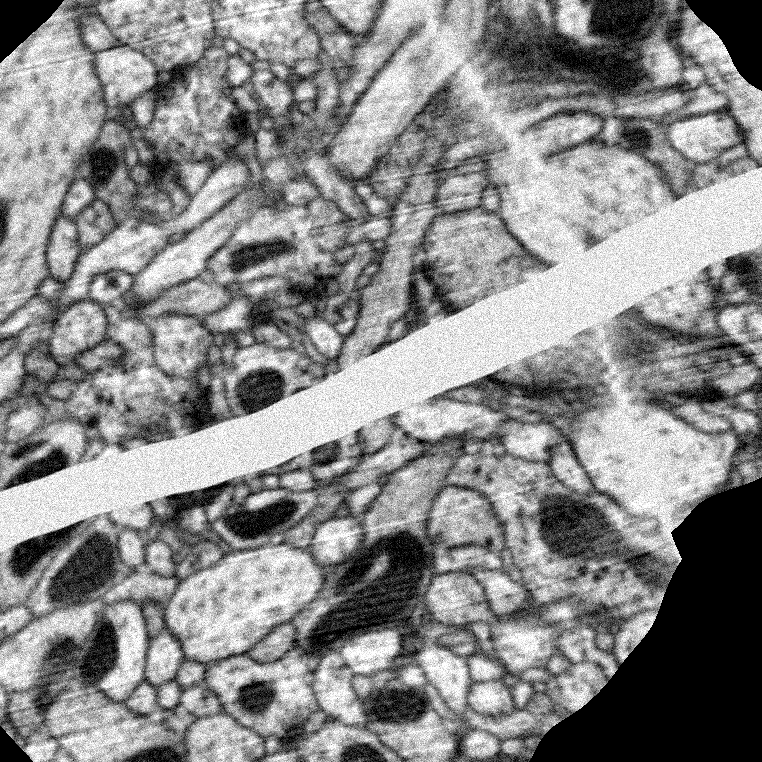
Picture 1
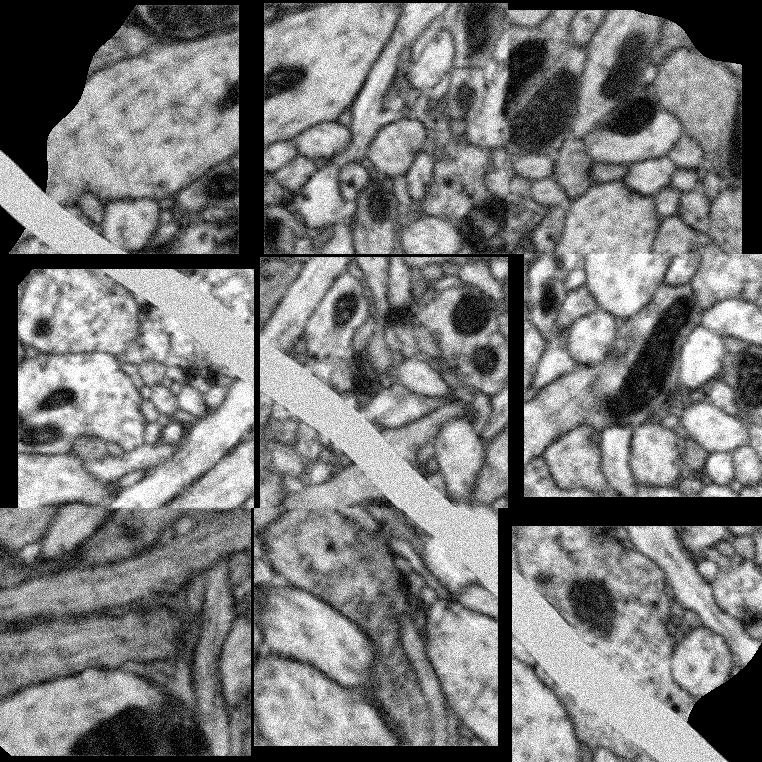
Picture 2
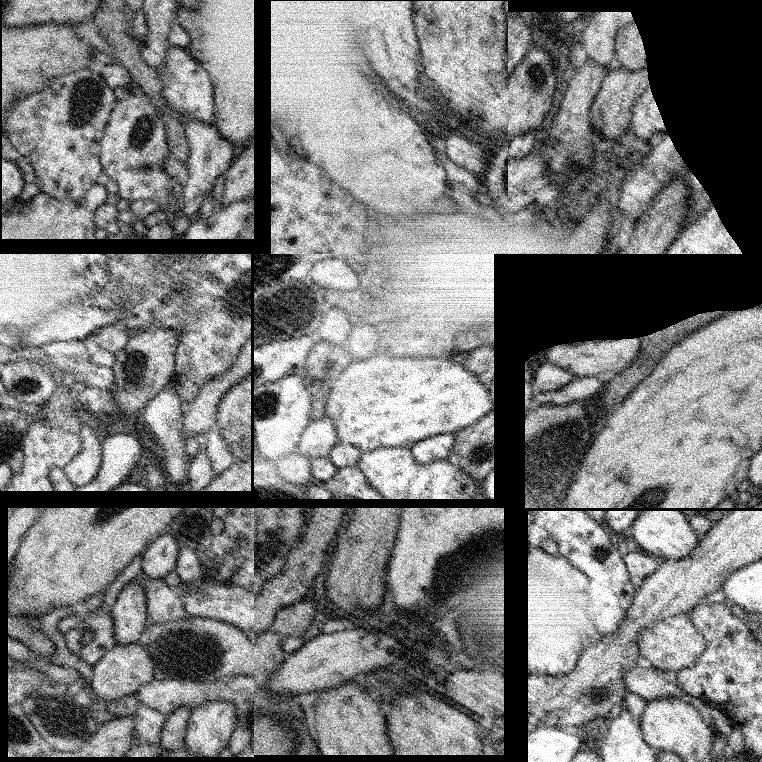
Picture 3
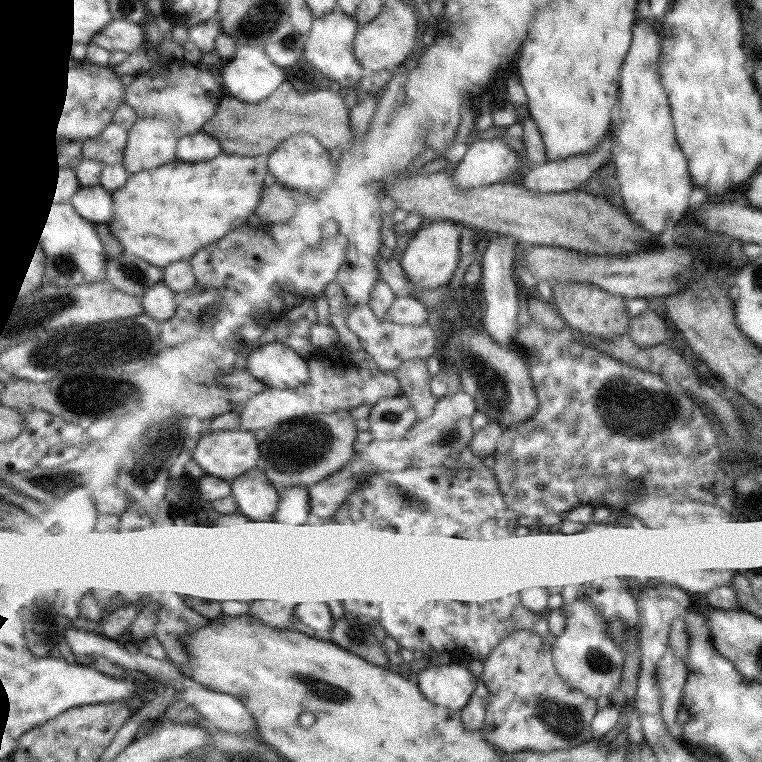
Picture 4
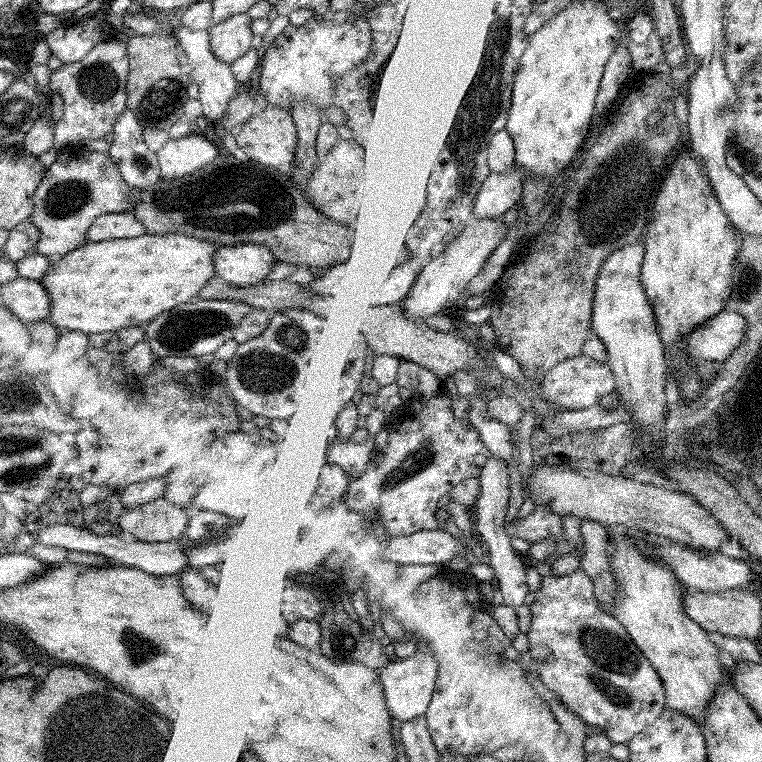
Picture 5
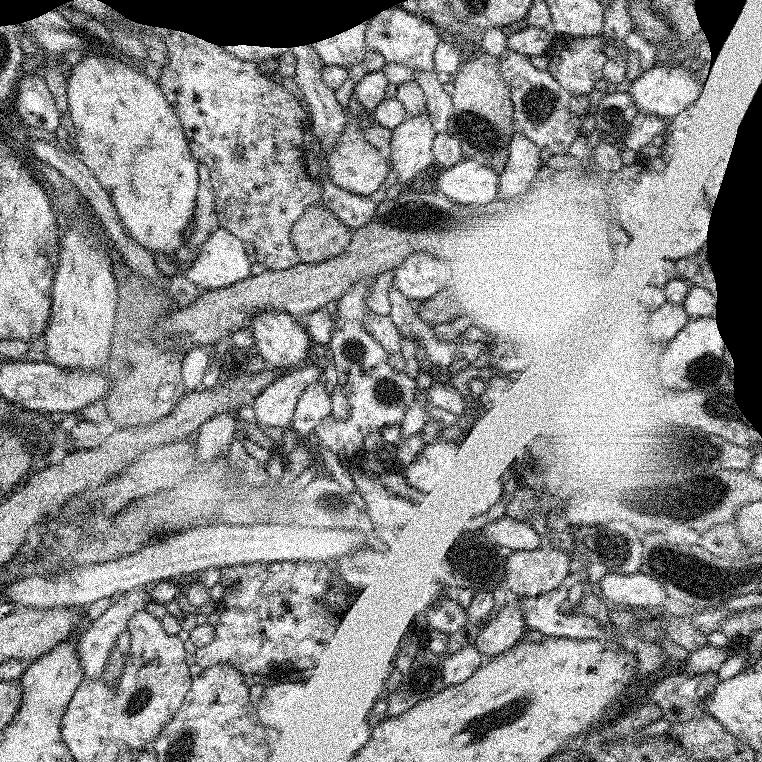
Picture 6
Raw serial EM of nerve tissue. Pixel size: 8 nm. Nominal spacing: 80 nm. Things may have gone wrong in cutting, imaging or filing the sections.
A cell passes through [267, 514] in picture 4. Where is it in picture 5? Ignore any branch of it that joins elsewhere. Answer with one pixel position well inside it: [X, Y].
[201, 593]

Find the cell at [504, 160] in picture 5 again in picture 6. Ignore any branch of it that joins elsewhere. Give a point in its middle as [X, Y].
[205, 216]

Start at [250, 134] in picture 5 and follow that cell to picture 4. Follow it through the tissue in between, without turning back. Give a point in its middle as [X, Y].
[387, 42]

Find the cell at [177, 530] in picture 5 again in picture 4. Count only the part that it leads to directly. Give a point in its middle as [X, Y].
[227, 453]

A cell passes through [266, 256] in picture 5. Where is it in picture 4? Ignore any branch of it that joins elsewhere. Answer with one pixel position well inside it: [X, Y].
[299, 163]

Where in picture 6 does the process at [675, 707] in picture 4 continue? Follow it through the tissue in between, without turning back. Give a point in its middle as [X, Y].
[152, 683]

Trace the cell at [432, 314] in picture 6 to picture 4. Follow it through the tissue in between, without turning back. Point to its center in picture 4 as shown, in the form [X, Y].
[276, 205]

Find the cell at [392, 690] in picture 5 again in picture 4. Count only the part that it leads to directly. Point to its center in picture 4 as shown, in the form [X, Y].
[451, 688]

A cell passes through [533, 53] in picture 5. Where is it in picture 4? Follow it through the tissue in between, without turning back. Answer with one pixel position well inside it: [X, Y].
[570, 65]

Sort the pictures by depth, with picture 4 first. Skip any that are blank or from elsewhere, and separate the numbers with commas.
4, 3, 6, 2, 1, 5

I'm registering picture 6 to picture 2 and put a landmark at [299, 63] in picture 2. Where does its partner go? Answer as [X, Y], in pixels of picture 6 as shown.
[545, 700]

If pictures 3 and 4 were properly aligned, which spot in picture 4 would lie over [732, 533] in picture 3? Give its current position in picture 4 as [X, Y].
[499, 214]

